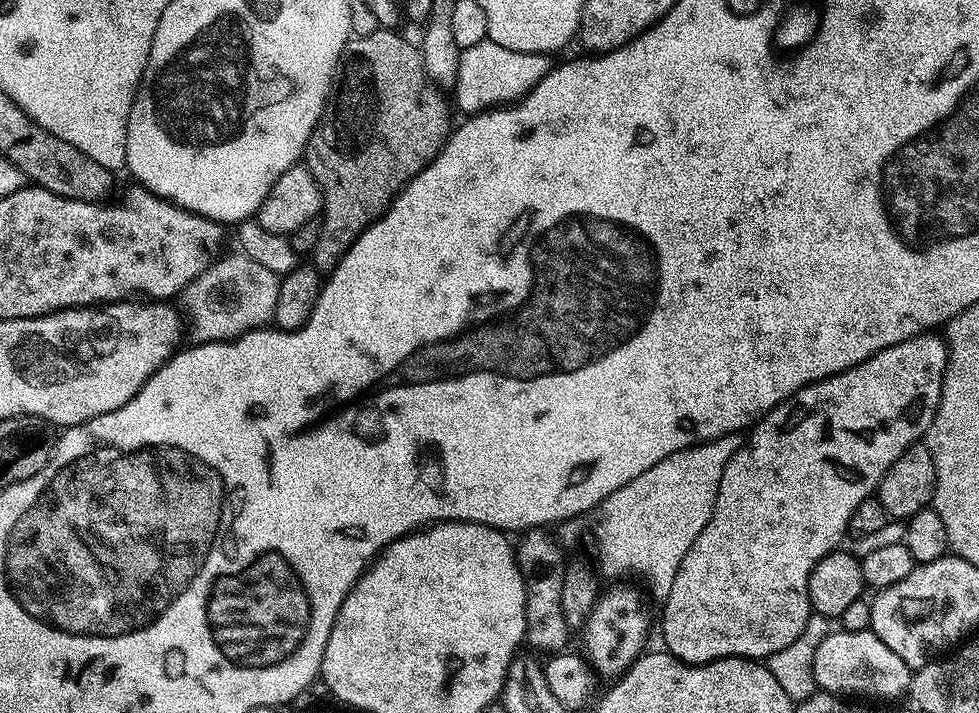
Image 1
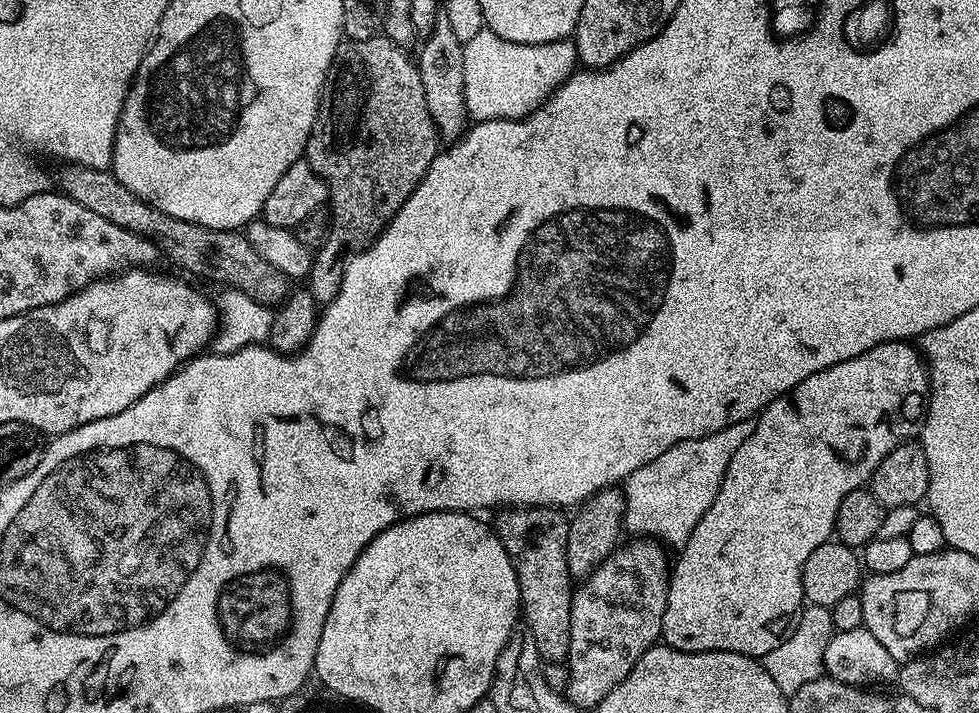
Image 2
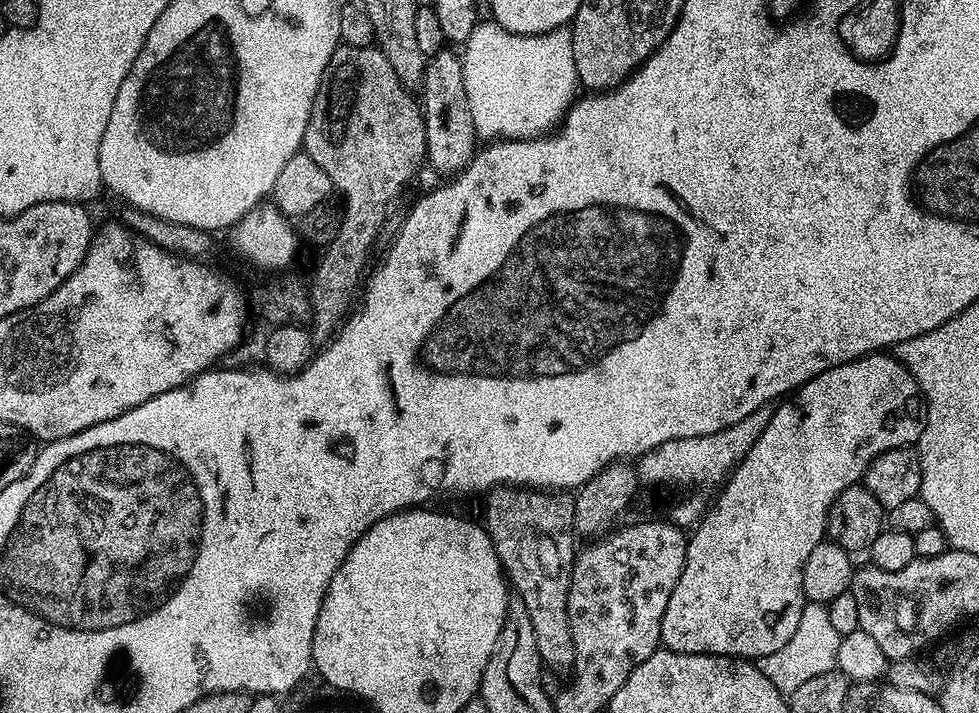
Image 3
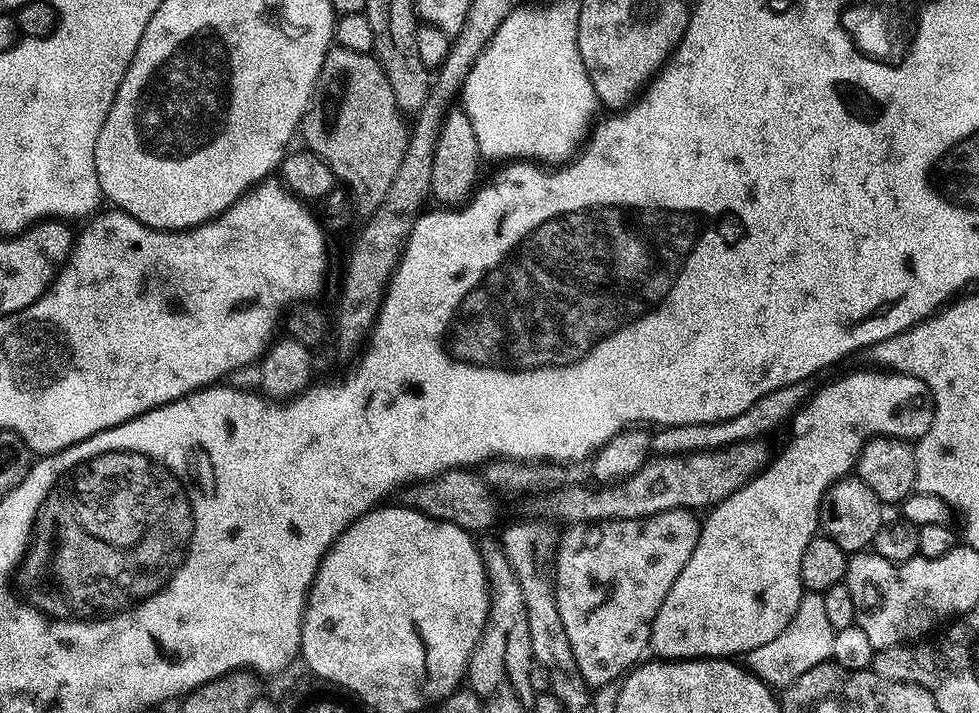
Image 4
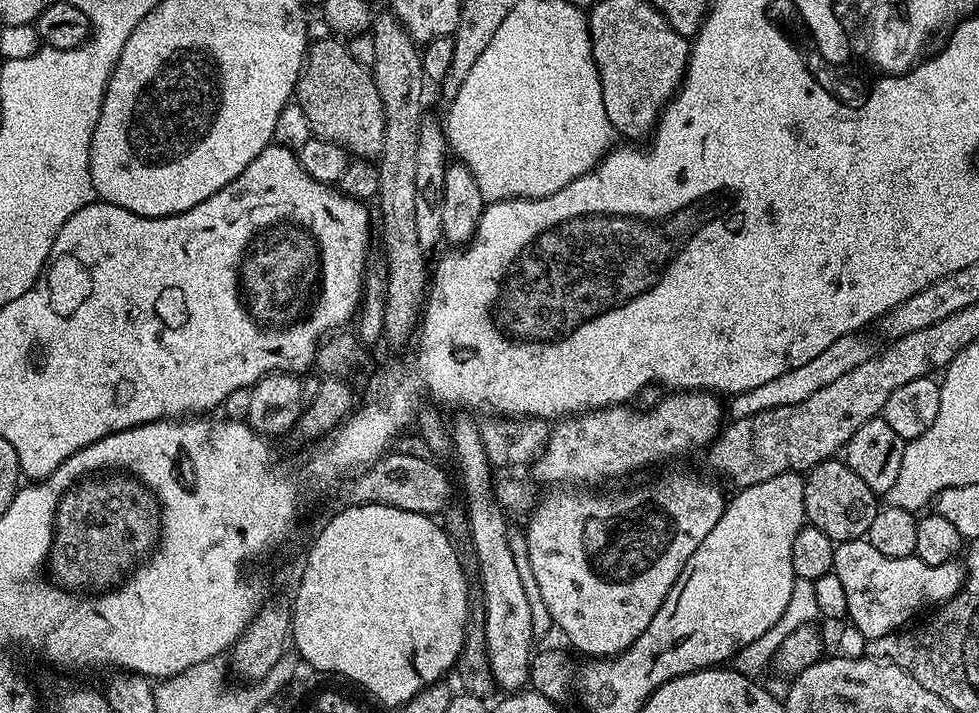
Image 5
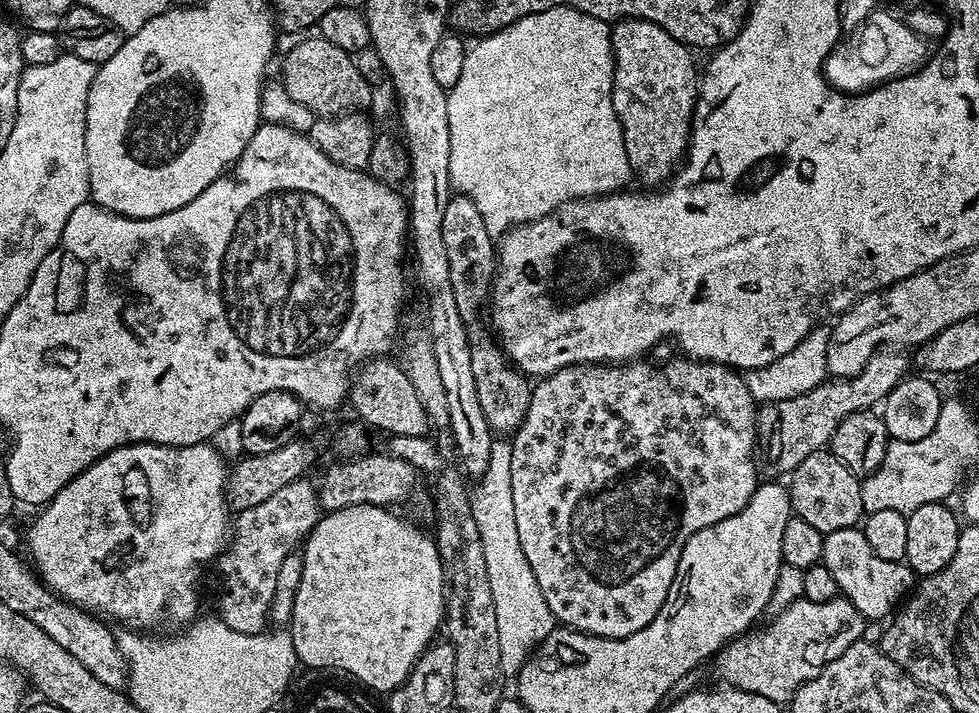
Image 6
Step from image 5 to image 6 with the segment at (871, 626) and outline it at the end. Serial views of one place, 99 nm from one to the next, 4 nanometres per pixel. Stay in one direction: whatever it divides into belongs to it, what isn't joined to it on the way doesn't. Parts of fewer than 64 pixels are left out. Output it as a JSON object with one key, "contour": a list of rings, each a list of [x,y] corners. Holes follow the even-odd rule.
{"contour":[[[859,527],[827,533],[824,537],[822,563],[826,570],[830,570],[830,574],[834,574],[843,599],[850,601],[868,622],[880,619],[883,621],[891,617],[894,609],[905,599],[906,593],[914,584],[914,573],[907,563],[878,558],[878,554],[870,550],[870,542],[866,542],[864,533]]]}

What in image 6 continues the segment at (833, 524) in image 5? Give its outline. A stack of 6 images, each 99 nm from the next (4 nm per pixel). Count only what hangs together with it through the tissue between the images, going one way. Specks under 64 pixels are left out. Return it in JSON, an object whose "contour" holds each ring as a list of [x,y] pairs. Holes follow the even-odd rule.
{"contour":[[[821,450],[810,454],[797,468],[790,473],[787,481],[788,496],[792,499],[792,510],[810,522],[814,530],[825,534],[834,530],[846,530],[857,527],[865,515],[860,489],[861,477],[855,476],[847,466],[830,450]]]}

